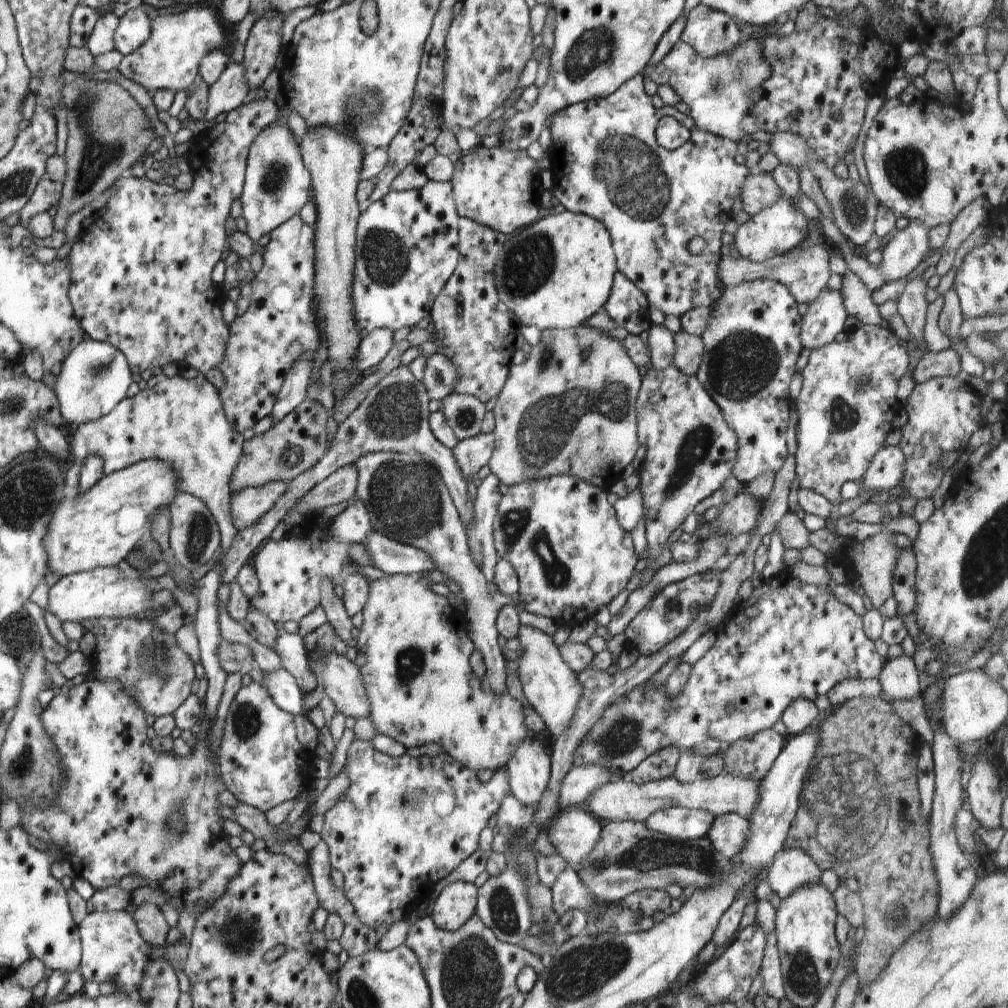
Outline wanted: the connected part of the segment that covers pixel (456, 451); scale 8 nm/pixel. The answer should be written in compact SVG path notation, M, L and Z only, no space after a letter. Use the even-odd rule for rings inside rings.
M480 432L476 436L458 441L457 445L451 448L456 464L466 482L477 477L480 468L488 464L494 447L493 434Z

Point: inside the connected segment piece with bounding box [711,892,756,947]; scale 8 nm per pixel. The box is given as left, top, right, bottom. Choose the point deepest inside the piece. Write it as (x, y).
(728, 925)

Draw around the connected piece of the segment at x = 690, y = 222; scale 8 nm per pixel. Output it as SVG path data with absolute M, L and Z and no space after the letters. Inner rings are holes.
M642 74L633 76L630 80L624 82L616 92L609 94L606 98L594 98L590 101L579 102L560 110L554 114L554 120L548 126L552 135L552 146L549 151L555 164L555 185L551 190L555 197L555 202L562 204L566 211L574 214L585 214L602 222L611 236L612 248L615 254L615 261L618 272L622 273L630 282L633 282L645 295L650 303L650 306L658 308L666 317L677 316L681 317L689 310L696 307L710 307L717 301L722 293L726 290L726 286L719 280L718 270L719 262L721 261L720 248L723 245L720 241L720 236L725 231L726 222L732 219L732 205L734 198L740 196L741 188L750 172L750 169L745 165L739 165L734 161L734 156L737 153L736 147L738 143L732 139L718 137L715 134L700 130L696 125L691 124L690 116L678 111L674 106L664 105L661 109L653 107L651 97L644 91ZM669 116L675 118L678 122L689 125L690 138L681 147L676 150L669 151L662 148L657 143L655 130L660 118ZM701 236L706 242L706 246L702 248L698 254L693 254L688 251L688 243L692 238Z

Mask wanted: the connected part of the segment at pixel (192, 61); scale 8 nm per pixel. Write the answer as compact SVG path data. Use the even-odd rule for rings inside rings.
M193 6L179 14L157 16L151 20L149 37L134 49L134 52L123 56L117 70L126 78L134 80L136 84L144 86L146 90L173 90L175 93L188 89L194 84L198 76L200 59L208 52L229 44L224 35L224 26L220 24L220 17L215 9L206 6Z

